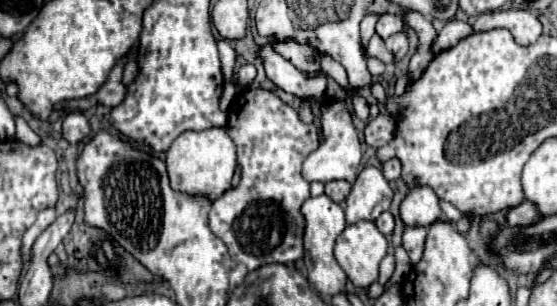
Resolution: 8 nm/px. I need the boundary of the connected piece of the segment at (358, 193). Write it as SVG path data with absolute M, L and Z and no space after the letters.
M365 167L353 183L353 189L345 201L347 225L353 225L357 221L375 221L383 211L389 209L391 199L393 191L381 169Z

